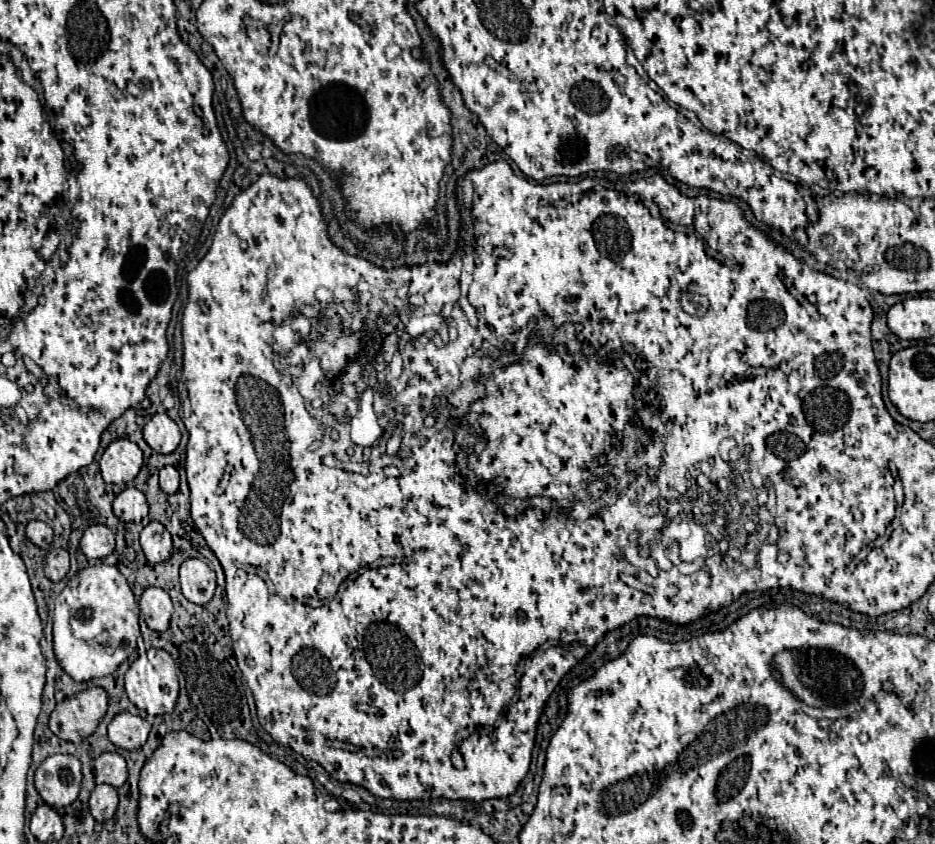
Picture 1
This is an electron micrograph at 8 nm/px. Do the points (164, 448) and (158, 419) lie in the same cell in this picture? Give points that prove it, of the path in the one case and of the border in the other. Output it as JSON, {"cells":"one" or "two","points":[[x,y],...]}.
{"cells":"one","points":[[168,441]]}

